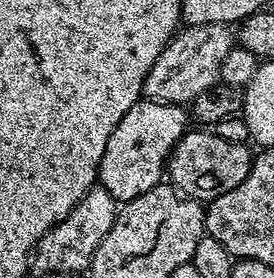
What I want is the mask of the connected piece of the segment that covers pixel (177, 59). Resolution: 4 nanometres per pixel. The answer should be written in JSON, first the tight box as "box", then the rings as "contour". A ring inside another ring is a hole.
{"box":[143,22,237,106],"contour":[[[206,22],[200,26],[184,25],[170,44],[157,56],[149,76],[145,76],[143,98],[152,102],[168,102],[174,106],[189,104],[201,92],[219,82],[221,60],[229,56],[237,38],[231,35],[232,27],[225,22]]]}

